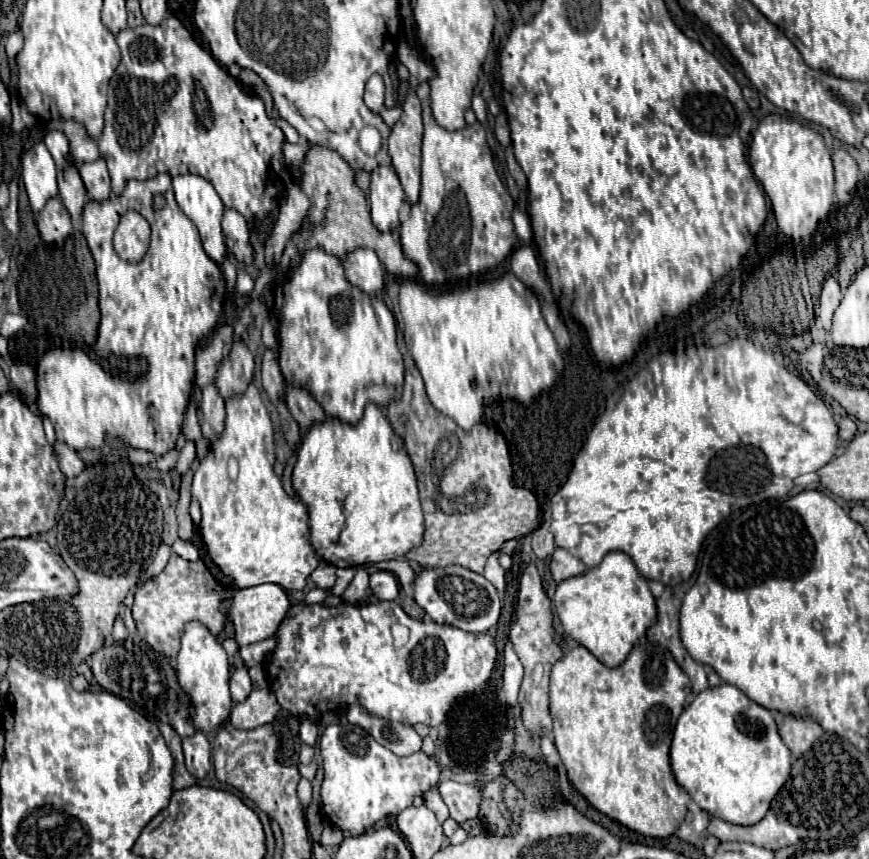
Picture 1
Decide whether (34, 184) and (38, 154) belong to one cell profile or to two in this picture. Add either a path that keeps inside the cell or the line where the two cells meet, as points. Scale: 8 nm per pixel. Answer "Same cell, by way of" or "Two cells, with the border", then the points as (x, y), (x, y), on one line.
Same cell, by way of (36, 168)

